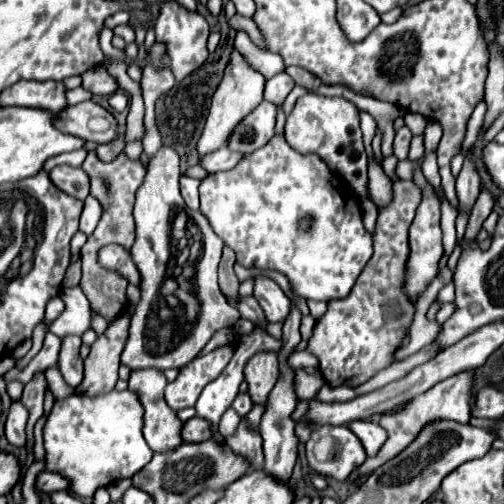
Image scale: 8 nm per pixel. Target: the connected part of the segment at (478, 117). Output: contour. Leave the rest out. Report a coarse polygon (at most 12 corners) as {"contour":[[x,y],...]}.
{"contour":[[479,102],[467,124],[462,150],[477,141],[487,104]]}

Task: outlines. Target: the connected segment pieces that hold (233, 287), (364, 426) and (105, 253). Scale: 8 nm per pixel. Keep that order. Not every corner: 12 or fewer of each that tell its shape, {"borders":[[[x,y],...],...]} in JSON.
{"borders":[[[227,246],[219,264],[219,286],[237,298],[239,280],[233,272],[235,252]],[[369,420],[347,426],[361,440],[367,456],[385,444],[387,432]],[[109,244],[99,250],[99,264],[129,284],[139,284],[127,248]]]}

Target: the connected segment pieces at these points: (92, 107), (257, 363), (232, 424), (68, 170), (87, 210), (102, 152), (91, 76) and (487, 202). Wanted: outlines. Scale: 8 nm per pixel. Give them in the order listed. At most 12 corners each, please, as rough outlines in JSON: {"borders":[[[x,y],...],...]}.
{"borders":[[[91,100],[67,106],[59,128],[93,144],[121,136],[115,116]],[[275,352],[247,362],[245,381],[253,404],[267,408],[279,380]],[[229,408],[221,422],[219,430],[227,438],[237,432],[241,418]],[[57,166],[49,178],[77,200],[89,196],[89,180],[81,168]],[[97,198],[85,200],[79,230],[91,234],[101,218],[101,204]],[[123,142],[115,148],[97,146],[99,160],[111,162],[123,152]],[[91,68],[83,88],[93,94],[115,94],[119,84],[105,68]],[[483,188],[467,226],[465,238],[475,238],[495,204]]]}

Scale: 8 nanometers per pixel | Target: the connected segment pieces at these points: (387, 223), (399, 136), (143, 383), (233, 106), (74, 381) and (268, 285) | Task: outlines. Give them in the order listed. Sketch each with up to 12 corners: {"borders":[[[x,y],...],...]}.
{"borders":[[[393,184],[371,260],[327,304],[307,352],[331,386],[393,362],[415,304],[403,296],[407,230],[423,200]],[[407,126],[395,132],[393,152],[407,160],[411,130]],[[131,372],[153,452],[181,442],[181,422],[163,398],[163,372]],[[235,48],[211,98],[199,156],[263,100],[265,76]],[[81,336],[61,338],[57,368],[73,388],[83,380]],[[255,276],[253,296],[269,322],[283,322],[289,298],[279,284]]]}

